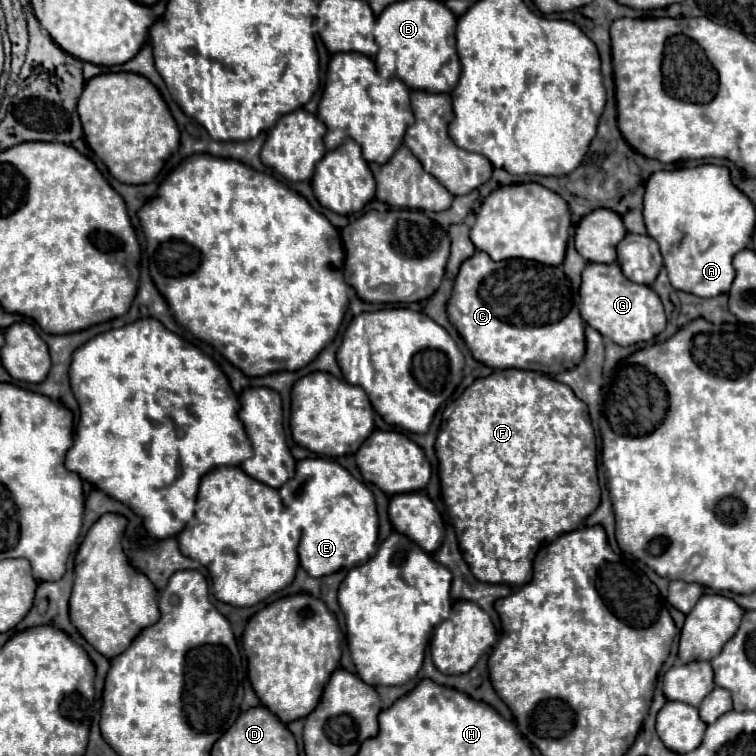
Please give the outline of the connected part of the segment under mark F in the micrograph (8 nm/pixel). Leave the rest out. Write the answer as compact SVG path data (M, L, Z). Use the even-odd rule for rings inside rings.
M504 369L504 371L494 371L488 377L476 379L470 387L459 398L452 401L446 407L446 414L450 417L446 419L444 429L436 437L436 457L440 461L440 481L442 481L442 497L448 507L458 547L464 557L464 561L470 565L470 571L478 581L484 583L506 583L506 585L526 585L532 577L532 559L538 553L538 549L544 543L554 541L562 533L570 533L578 529L584 519L594 513L594 509L600 503L600 485L598 485L598 473L596 466L596 435L590 425L586 405L580 401L574 391L560 383L554 381L552 377L536 371L522 371L522 369Z

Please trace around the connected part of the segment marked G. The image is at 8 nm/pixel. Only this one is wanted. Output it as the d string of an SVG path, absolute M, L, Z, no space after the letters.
M588 263L582 273L580 287L580 315L582 319L598 329L604 337L612 339L616 345L628 347L640 341L652 341L666 327L666 315L660 297L648 285L632 283L624 277L616 263Z

